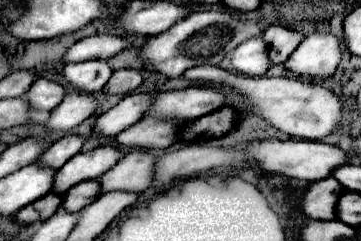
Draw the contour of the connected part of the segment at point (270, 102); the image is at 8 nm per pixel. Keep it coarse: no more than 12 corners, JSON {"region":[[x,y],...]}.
{"region":[[184,73],[224,81],[276,129],[318,141],[342,123],[340,97],[296,77]]}

